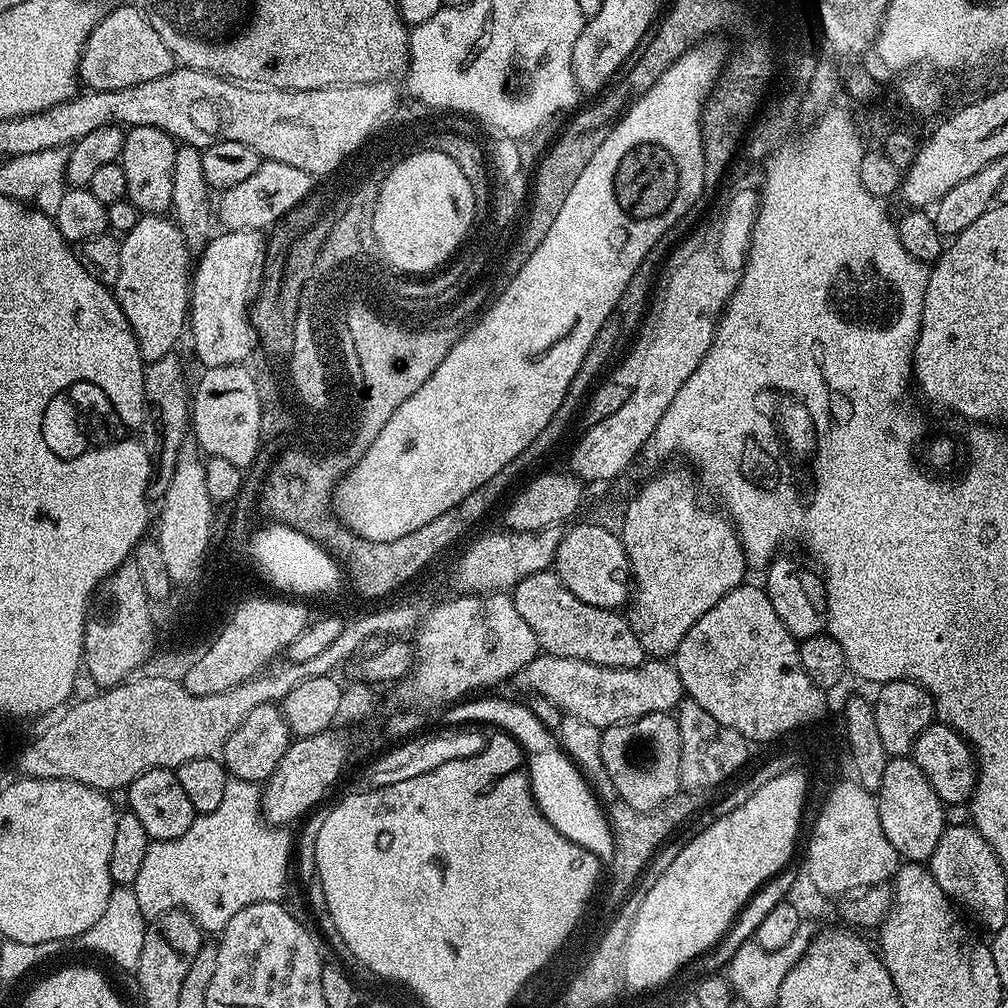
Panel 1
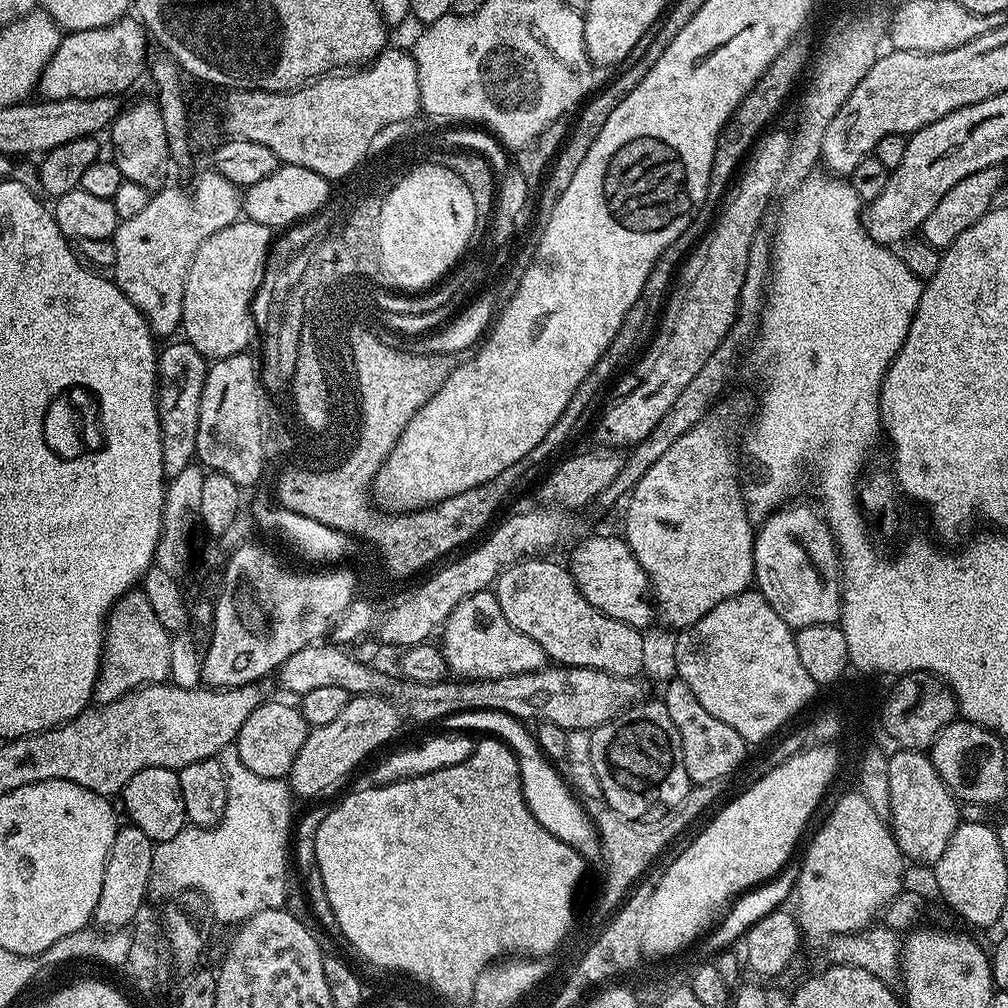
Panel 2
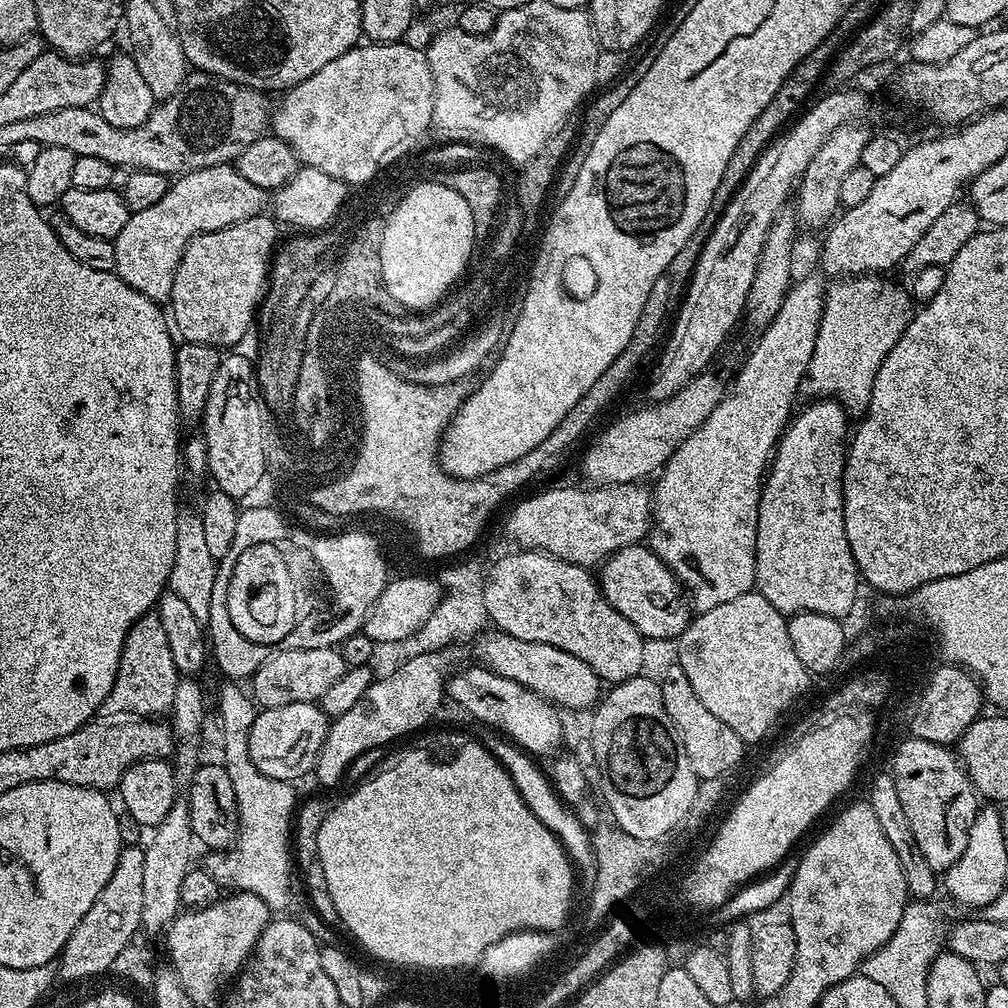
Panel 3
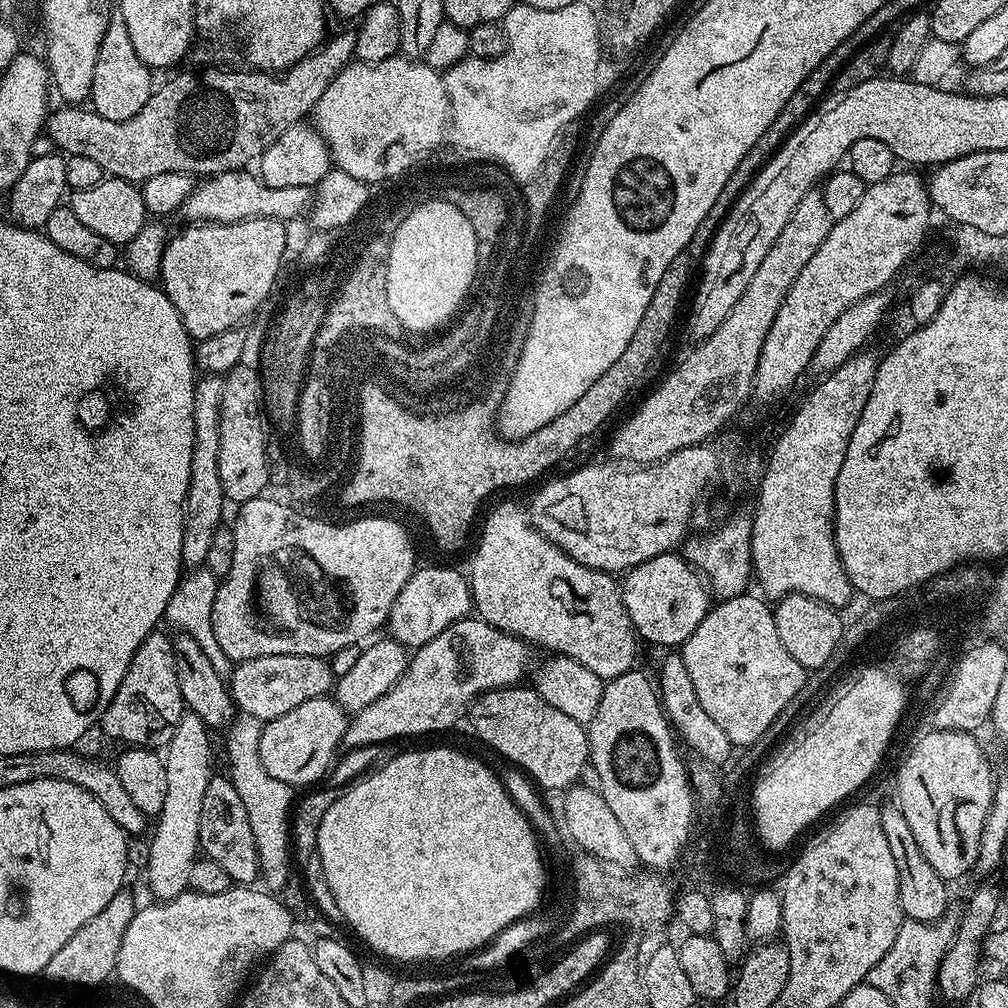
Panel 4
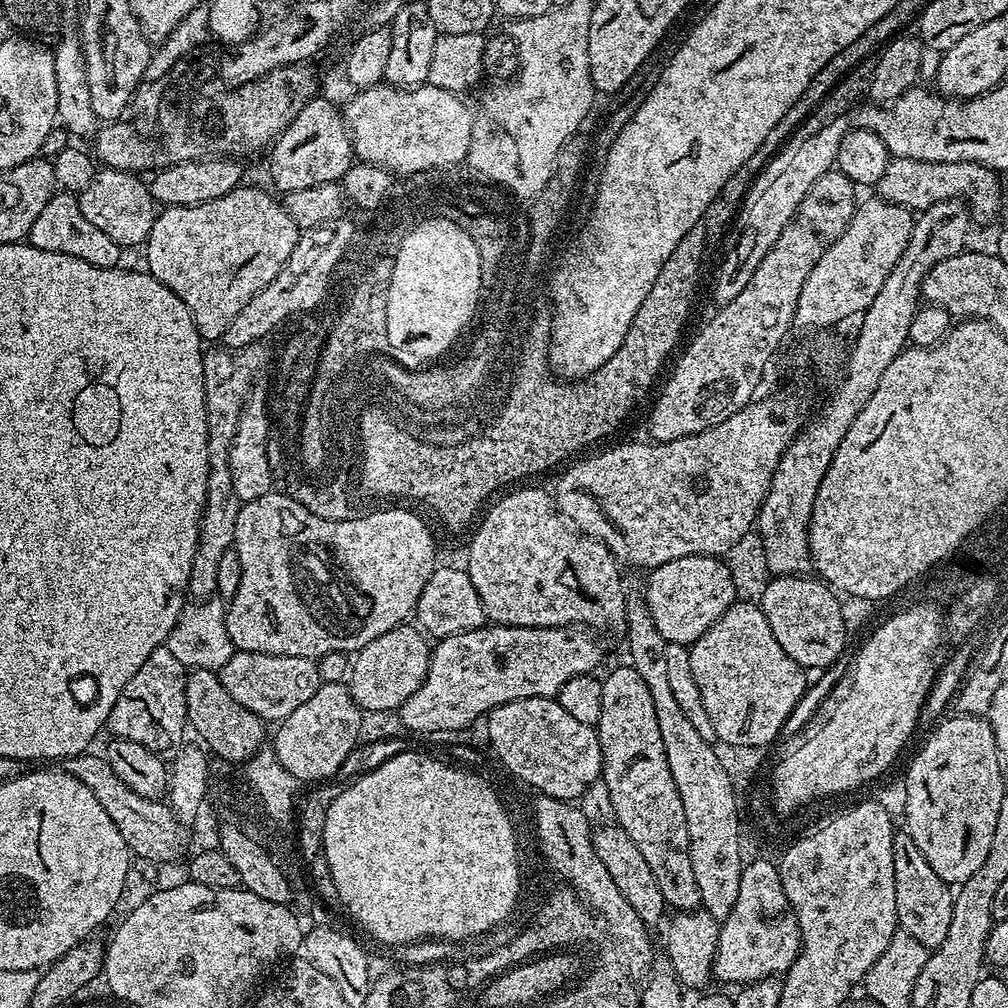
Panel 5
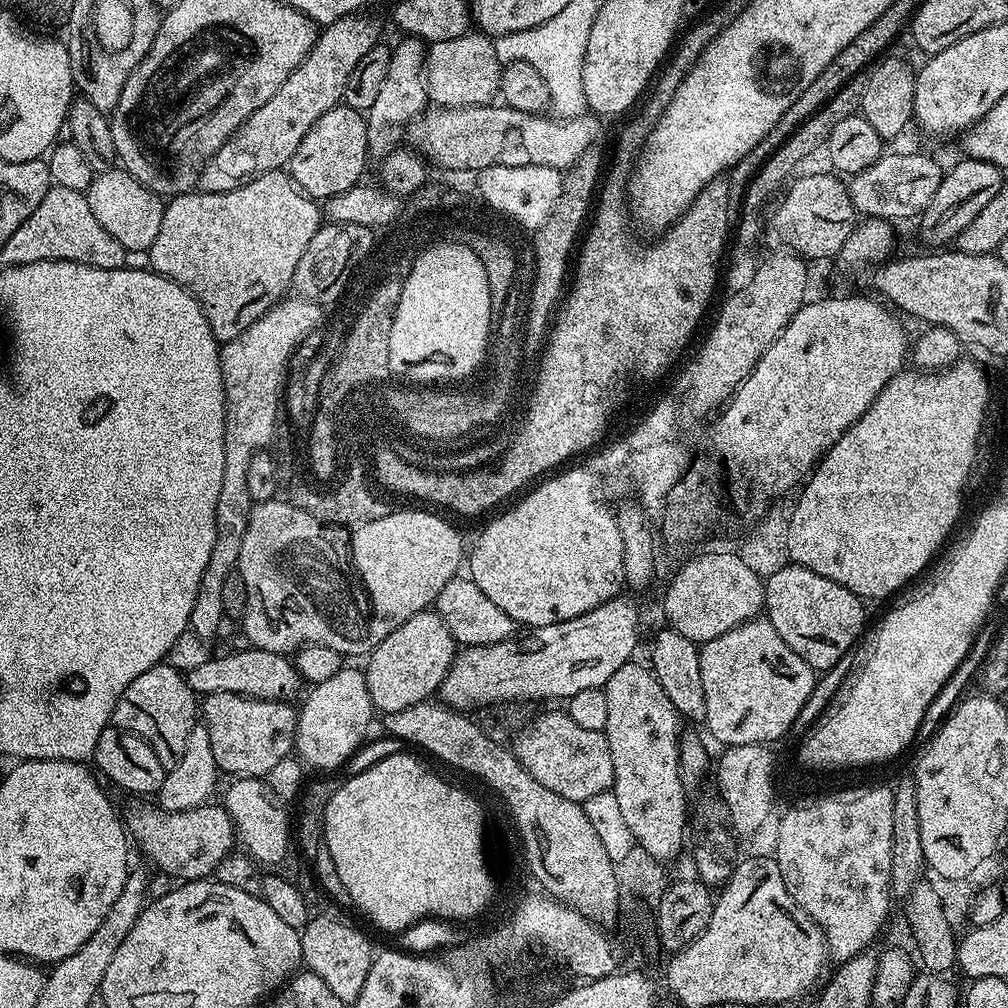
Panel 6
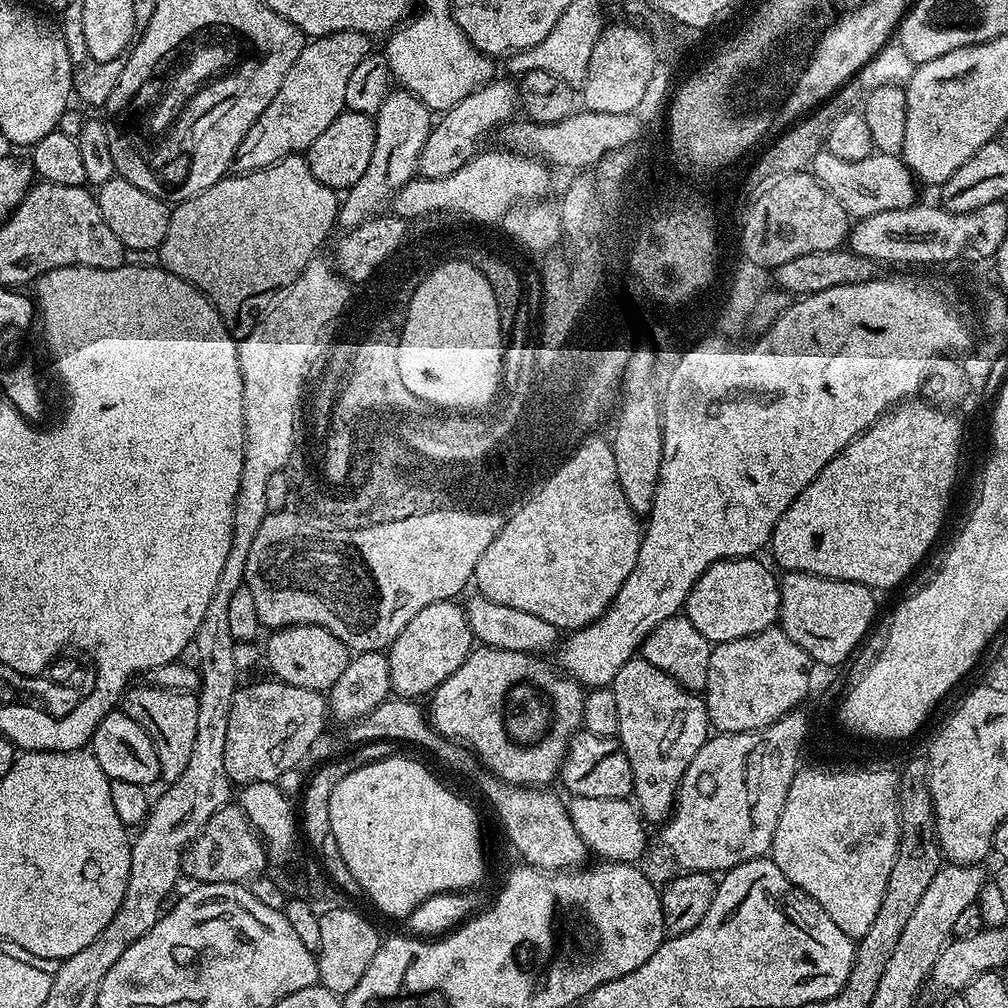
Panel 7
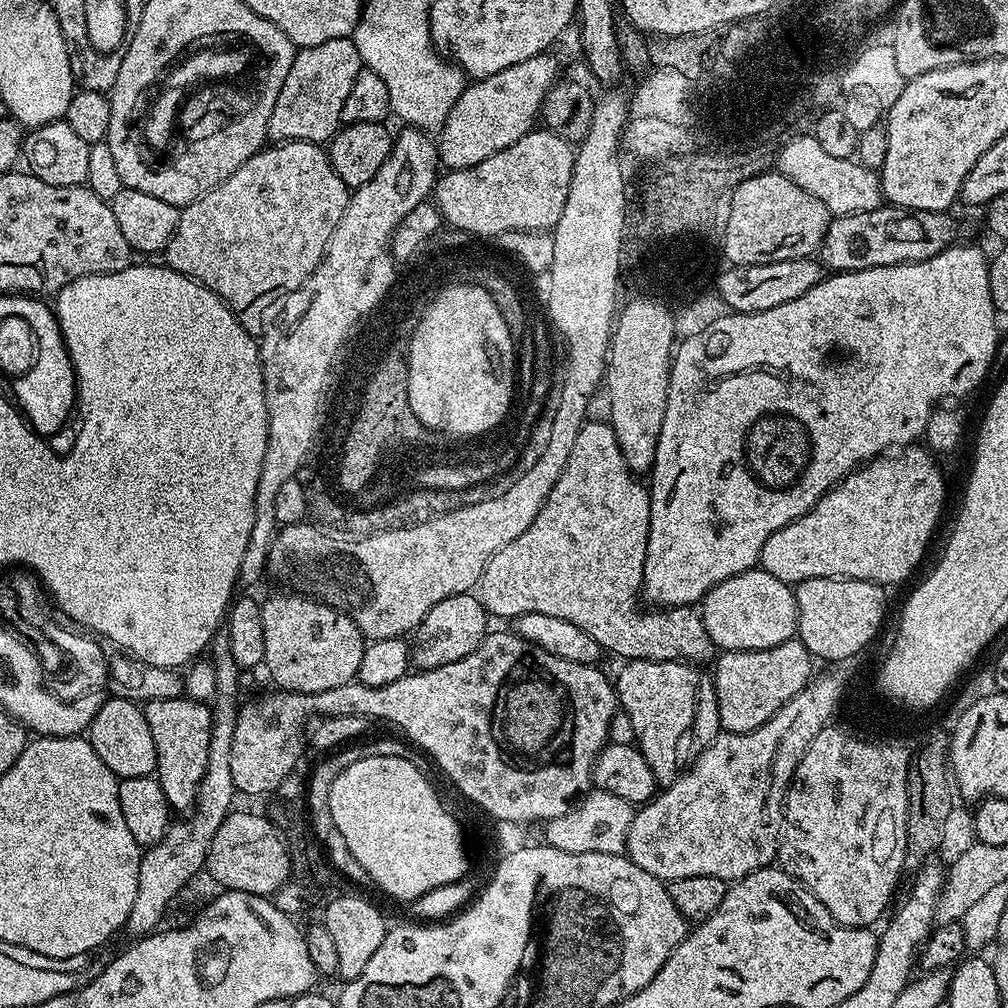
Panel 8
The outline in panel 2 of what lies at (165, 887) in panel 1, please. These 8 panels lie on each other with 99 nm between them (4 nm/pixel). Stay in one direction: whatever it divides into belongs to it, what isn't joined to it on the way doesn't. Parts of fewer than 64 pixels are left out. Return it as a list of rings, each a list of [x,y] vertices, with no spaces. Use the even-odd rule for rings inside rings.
[[[235,743],[227,744],[220,751],[220,765],[226,774],[226,814],[212,828],[185,826],[174,838],[161,840],[153,850],[151,887],[161,888],[165,894],[192,889],[204,896],[211,915],[224,924],[239,925],[262,910],[285,907],[290,891],[288,864],[290,868],[290,837],[294,832],[292,800],[294,793],[287,779],[262,778],[246,766],[242,766],[242,754]]]

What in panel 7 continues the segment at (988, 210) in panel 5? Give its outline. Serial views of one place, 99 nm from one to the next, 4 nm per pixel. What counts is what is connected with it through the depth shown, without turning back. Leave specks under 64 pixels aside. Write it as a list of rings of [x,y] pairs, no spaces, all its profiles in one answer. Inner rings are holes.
[[[821,150],[813,158],[810,171],[818,183],[848,211],[849,217],[863,218],[882,214],[882,210],[902,210],[917,203],[918,181],[900,156],[887,156],[876,152],[858,162],[846,162],[846,158],[834,158],[827,150]]]

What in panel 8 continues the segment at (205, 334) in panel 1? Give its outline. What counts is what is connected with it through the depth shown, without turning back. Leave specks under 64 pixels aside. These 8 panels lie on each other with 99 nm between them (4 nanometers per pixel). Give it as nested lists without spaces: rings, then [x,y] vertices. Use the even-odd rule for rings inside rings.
[[[287,140],[284,143],[273,143],[271,146],[264,146],[260,151],[254,153],[246,162],[243,162],[228,178],[211,189],[204,196],[199,197],[190,205],[180,208],[178,226],[174,230],[172,240],[166,249],[167,267],[178,270],[183,276],[188,276],[191,280],[197,280],[200,284],[205,284],[221,302],[232,311],[238,318],[240,325],[253,334],[260,334],[265,331],[266,324],[260,319],[264,316],[264,311],[272,303],[283,301],[294,290],[298,290],[314,274],[314,270],[320,264],[320,259],[324,257],[326,246],[338,226],[342,222],[342,214],[346,214],[348,197],[350,190],[342,178],[334,170],[334,166],[328,160],[327,151],[319,143],[310,141]]]

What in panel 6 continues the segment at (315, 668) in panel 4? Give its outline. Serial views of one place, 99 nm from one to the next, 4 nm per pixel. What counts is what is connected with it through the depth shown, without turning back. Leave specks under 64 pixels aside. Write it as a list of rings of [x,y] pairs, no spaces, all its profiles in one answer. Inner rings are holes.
[[[244,646],[241,652],[232,652],[229,656],[220,656],[209,658],[202,662],[201,665],[194,667],[186,672],[188,685],[192,691],[197,694],[207,694],[209,692],[229,692],[239,696],[248,697],[249,701],[253,700],[286,700],[291,701],[292,695],[302,687],[302,681],[295,663],[283,652],[271,652],[251,646]]]

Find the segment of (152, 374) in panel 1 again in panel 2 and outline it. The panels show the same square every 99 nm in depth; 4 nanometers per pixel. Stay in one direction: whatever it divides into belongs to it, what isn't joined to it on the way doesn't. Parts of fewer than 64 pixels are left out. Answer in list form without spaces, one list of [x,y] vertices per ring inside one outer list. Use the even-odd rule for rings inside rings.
[[[183,338],[173,339],[159,349],[156,357],[156,409],[162,434],[162,466],[165,477],[171,478],[185,470],[196,460],[196,439],[198,438],[198,414],[202,406],[202,386],[206,386],[209,361],[194,346]]]

